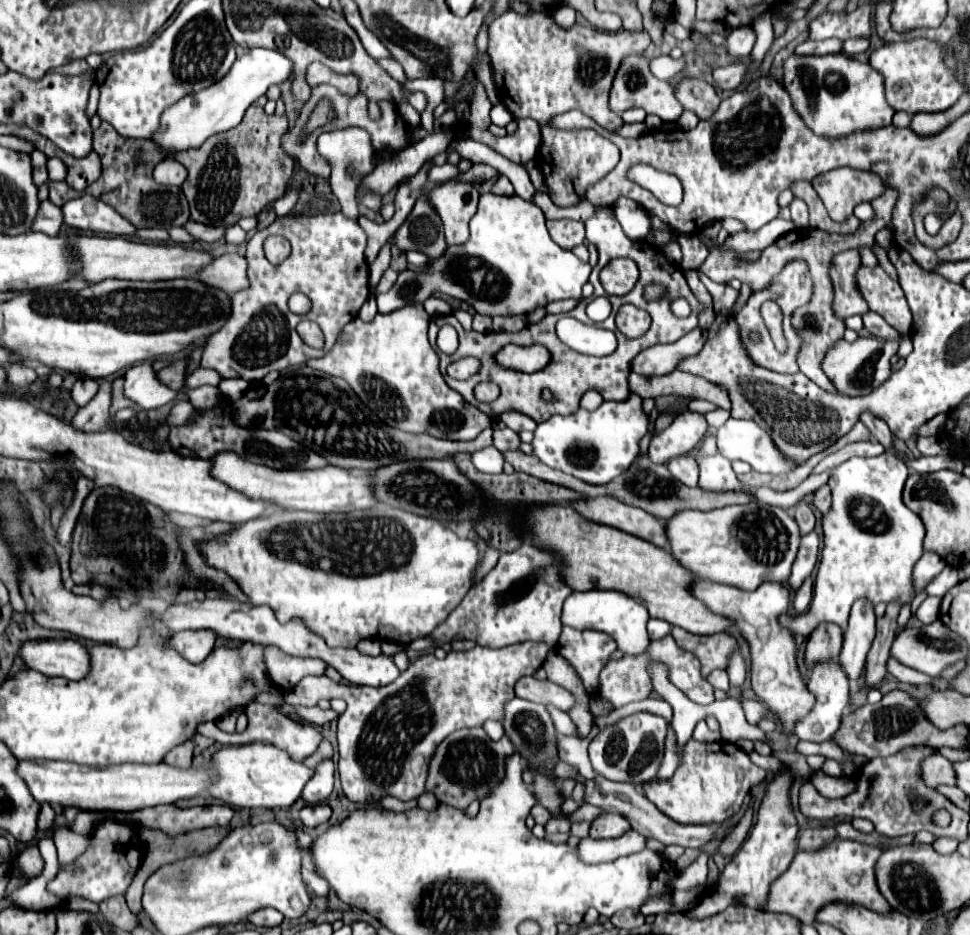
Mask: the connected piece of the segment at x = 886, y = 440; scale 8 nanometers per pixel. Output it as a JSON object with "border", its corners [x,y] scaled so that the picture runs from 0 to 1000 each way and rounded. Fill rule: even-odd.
{"border":[[[891,440],[891,442],[887,444],[887,450],[897,459],[899,467],[901,467],[903,472],[907,472],[913,480],[920,480],[920,463],[918,463],[915,455],[913,455],[907,446],[899,444],[897,440]]]}

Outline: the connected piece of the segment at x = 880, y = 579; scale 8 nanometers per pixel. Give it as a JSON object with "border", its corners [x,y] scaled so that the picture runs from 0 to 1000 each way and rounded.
{"border":[[[918,484],[905,489],[878,489],[856,504],[854,519],[858,523],[858,544],[847,553],[849,564],[849,587],[847,587],[847,609],[843,606],[839,619],[839,639],[829,658],[804,660],[804,666],[818,678],[834,680],[845,666],[862,666],[868,675],[874,671],[874,658],[885,641],[905,645],[926,645],[936,647],[944,639],[940,609],[953,594],[953,559],[930,538],[930,521],[938,508],[936,499]]]}

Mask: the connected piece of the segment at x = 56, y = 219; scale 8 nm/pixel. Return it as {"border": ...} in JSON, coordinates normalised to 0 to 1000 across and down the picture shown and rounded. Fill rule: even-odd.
{"border":[[[43,215],[41,217],[41,226],[33,239],[33,247],[43,247],[52,253],[60,251],[62,247],[62,241],[64,241],[64,228],[62,228],[62,221],[54,219],[52,215]]]}

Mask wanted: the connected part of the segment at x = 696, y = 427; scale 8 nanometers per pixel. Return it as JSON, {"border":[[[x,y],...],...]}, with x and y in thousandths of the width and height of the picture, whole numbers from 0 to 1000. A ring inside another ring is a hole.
{"border":[[[703,442],[699,444],[689,459],[672,467],[668,491],[676,497],[687,497],[693,489],[711,484],[728,465],[730,452],[722,442]]]}

